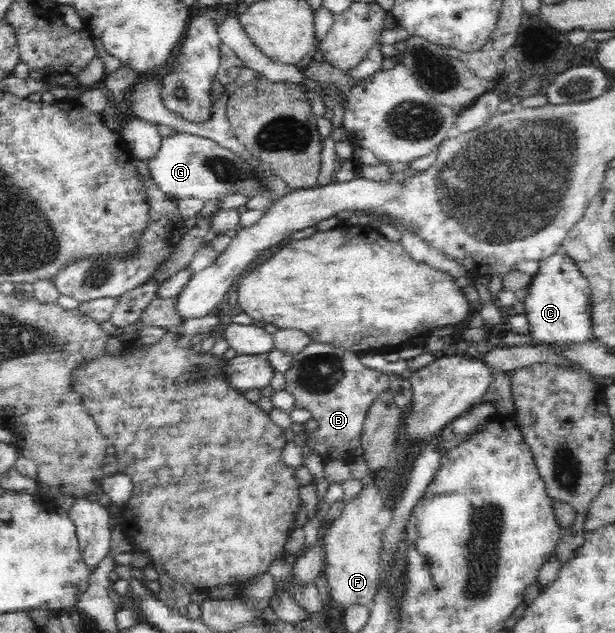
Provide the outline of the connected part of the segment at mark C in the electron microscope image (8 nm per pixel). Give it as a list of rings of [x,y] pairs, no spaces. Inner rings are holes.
[[[557,250],[547,259],[539,261],[539,269],[528,285],[528,294],[520,304],[521,310],[529,320],[531,339],[540,345],[567,347],[585,341],[593,341],[592,334],[592,291],[585,275],[579,271],[577,263]]]

